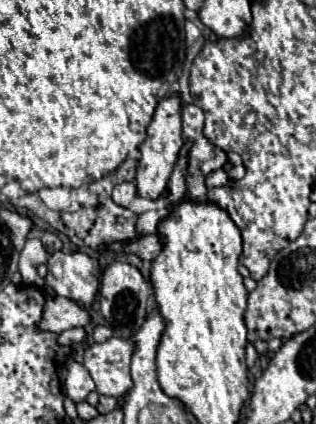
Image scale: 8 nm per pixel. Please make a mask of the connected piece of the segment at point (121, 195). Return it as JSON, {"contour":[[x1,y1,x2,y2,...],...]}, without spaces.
{"contour":[[121,182,113,188,113,202,123,208,127,208,135,196,137,196,137,188,133,182]]}

